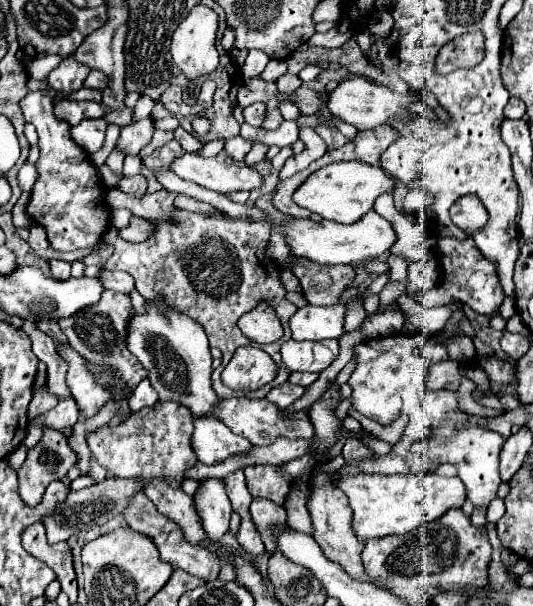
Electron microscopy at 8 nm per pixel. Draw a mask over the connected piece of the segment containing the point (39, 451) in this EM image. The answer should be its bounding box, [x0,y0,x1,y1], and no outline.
[17,427,76,505]

